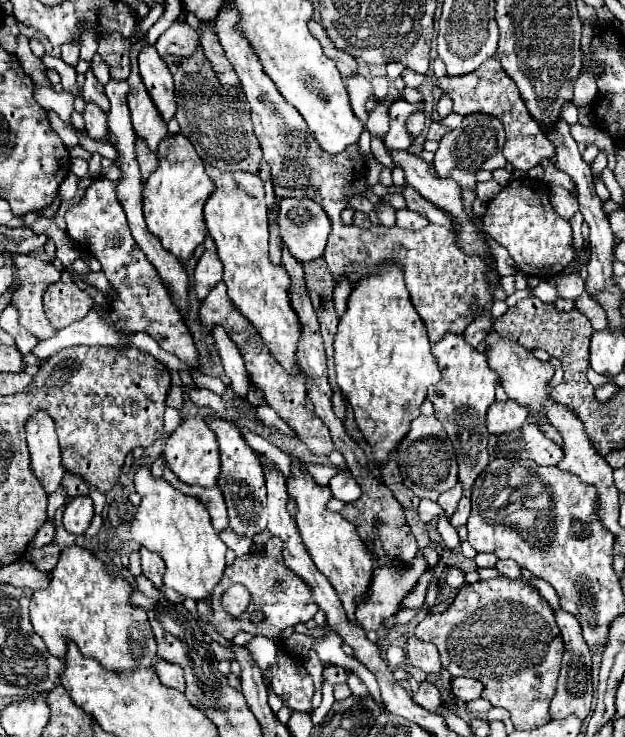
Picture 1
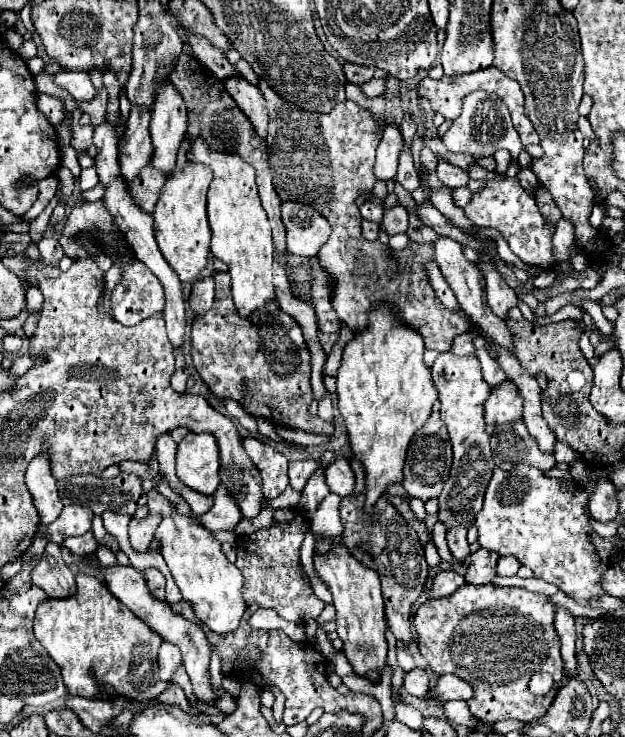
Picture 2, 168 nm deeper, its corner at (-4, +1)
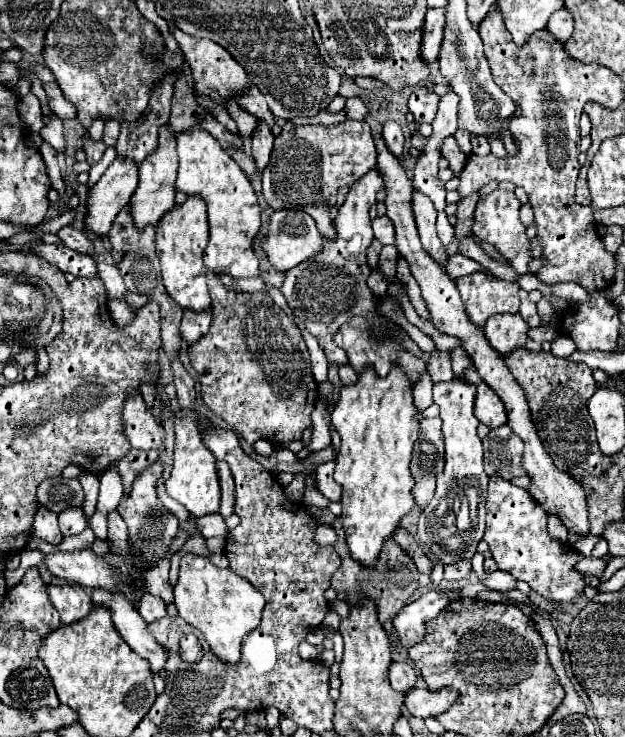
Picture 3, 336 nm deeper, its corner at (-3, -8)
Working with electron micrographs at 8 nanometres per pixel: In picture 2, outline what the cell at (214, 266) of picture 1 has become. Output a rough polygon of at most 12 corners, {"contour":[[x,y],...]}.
{"contour":[[214,278],[194,282],[190,308],[194,314],[210,310],[214,302]]}

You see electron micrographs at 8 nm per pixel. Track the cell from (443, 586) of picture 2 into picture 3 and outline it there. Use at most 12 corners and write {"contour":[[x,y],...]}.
{"contour":[[427,591],[393,619],[399,643],[423,641],[423,623],[439,615],[459,591]]}

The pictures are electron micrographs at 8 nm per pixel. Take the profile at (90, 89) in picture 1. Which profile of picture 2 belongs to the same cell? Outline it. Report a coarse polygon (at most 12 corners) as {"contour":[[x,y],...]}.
{"contour":[[60,72],[56,84],[76,102],[90,102],[96,88],[88,72]]}

